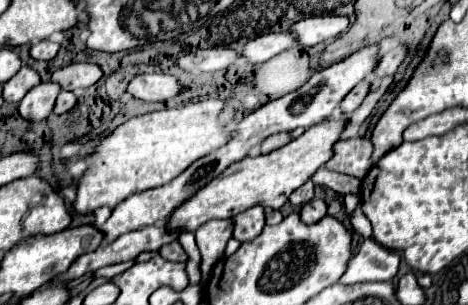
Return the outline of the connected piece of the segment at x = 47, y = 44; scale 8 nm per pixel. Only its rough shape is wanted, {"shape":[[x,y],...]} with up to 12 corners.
{"shape":[[49,39],[31,45],[33,59],[49,61],[57,55],[59,43]]}

